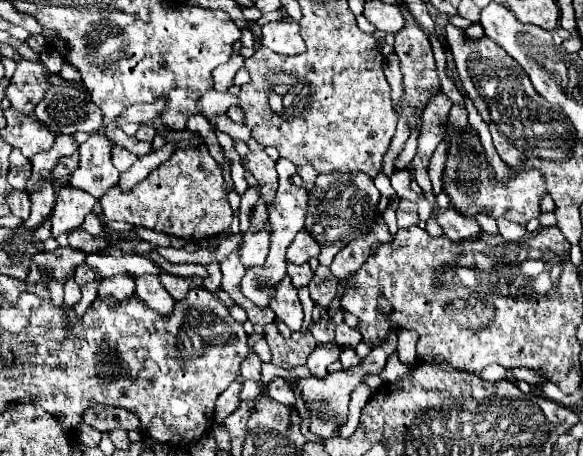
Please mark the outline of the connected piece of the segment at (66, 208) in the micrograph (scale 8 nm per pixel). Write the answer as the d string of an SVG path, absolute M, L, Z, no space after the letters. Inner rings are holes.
M62 187L56 197L56 205L50 217L32 231L32 241L46 241L50 237L58 237L60 233L72 231L84 223L84 217L94 207L92 195L84 191L72 191L72 187Z

